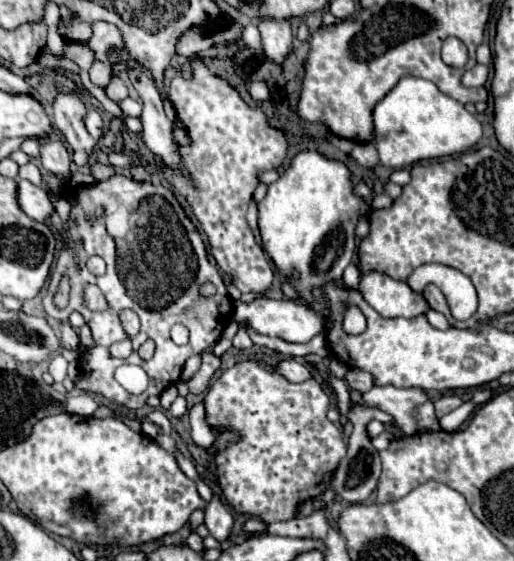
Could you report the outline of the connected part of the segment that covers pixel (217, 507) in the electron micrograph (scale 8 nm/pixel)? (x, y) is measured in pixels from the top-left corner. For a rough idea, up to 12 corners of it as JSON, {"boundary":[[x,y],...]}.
{"boundary":[[218,494],[212,496],[204,524],[218,542],[226,540],[234,518]]}

